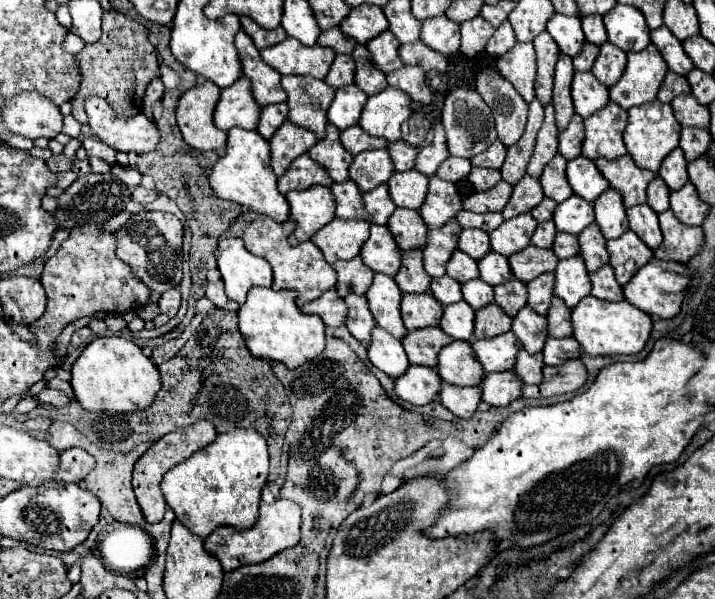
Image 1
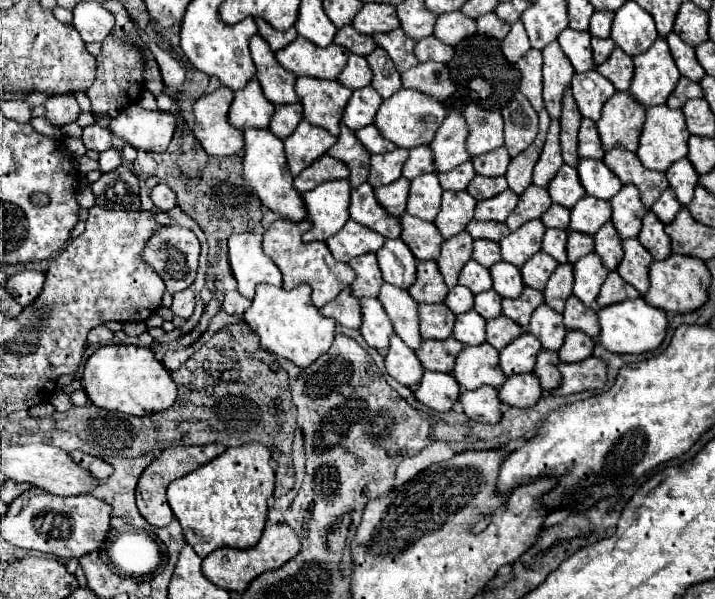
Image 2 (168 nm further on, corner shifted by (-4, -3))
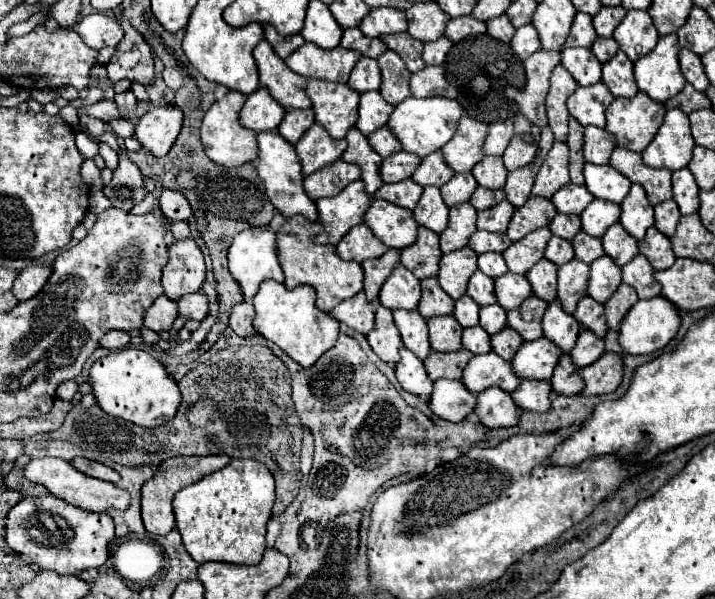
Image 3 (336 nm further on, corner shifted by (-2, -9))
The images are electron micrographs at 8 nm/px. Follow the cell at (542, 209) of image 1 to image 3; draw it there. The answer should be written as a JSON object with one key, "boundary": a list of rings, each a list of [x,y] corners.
{"boundary":[[[557,213],[555,219],[551,221],[549,229],[555,237],[571,241],[581,231],[581,217],[579,215],[561,215],[561,213]]]}

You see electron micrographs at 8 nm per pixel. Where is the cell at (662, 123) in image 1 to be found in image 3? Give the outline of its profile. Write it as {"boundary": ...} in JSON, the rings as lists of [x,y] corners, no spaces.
{"boundary":[[[671,109],[667,111],[657,135],[643,151],[643,161],[651,167],[665,167],[677,171],[687,167],[693,147],[695,141],[691,137],[689,117],[685,113],[679,113],[679,109]]]}

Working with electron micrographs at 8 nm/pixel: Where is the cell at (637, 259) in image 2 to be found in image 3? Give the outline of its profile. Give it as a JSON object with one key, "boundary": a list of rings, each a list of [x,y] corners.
{"boundary":[[[637,255],[631,263],[623,267],[623,283],[631,285],[637,291],[639,299],[653,299],[661,293],[661,285],[653,277],[653,273],[655,269],[647,261],[647,257]]]}

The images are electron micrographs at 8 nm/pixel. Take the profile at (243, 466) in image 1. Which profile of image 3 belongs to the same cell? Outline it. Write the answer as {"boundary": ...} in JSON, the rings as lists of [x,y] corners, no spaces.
{"boundary":[[[233,459],[225,469],[181,489],[173,499],[173,511],[183,545],[199,565],[207,561],[253,565],[267,549],[265,525],[273,503],[275,481],[267,467],[255,459]]]}

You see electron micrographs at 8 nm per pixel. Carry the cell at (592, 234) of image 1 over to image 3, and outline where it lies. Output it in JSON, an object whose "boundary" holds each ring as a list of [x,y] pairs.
{"boundary":[[[619,223],[611,225],[607,229],[607,233],[603,235],[603,249],[621,267],[627,265],[639,253],[637,241],[631,235],[627,235],[623,225],[619,225]]]}

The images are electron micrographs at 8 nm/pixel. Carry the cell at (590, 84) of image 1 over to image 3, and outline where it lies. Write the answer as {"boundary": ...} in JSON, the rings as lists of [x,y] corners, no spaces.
{"boundary":[[[595,83],[589,87],[577,87],[577,91],[567,99],[567,107],[571,117],[575,117],[583,127],[605,127],[605,111],[611,101],[611,91],[603,83]]]}

